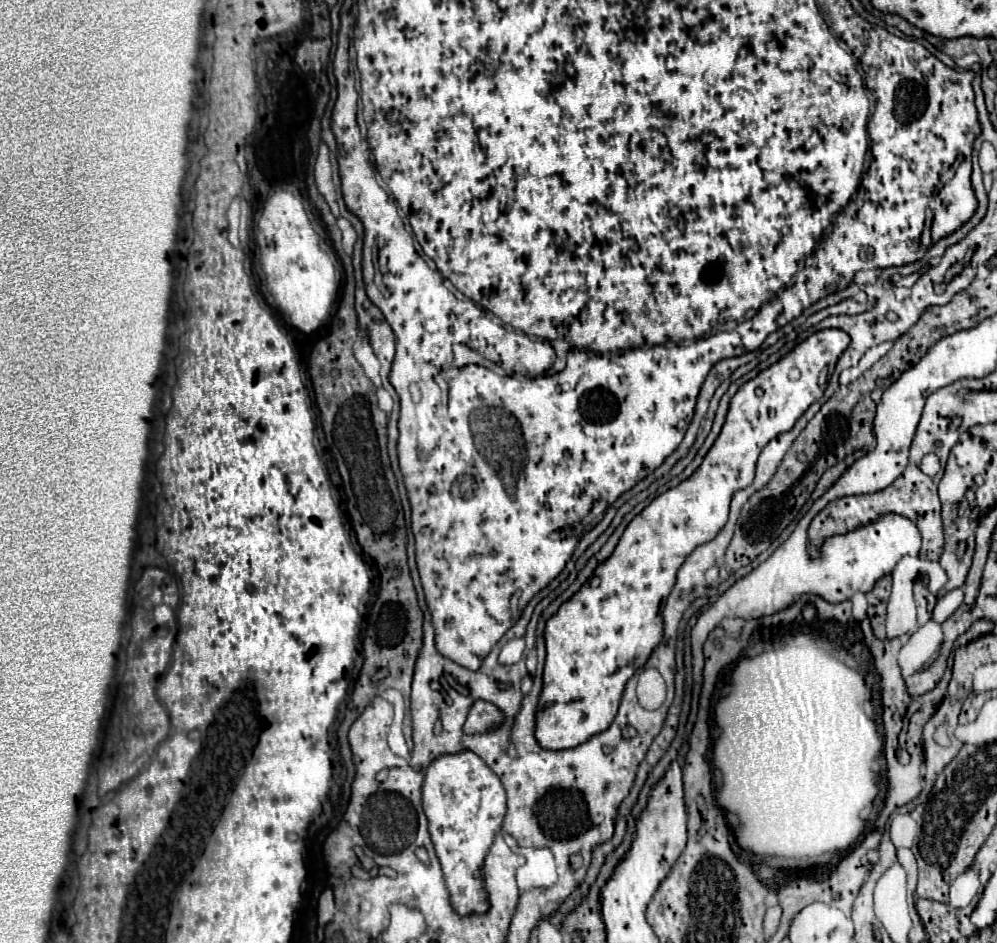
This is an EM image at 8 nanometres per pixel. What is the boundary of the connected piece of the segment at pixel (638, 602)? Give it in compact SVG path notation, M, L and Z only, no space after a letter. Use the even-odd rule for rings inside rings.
M821 330L797 344L779 362L759 372L753 380L745 382L737 394L731 398L727 420L715 444L703 458L701 466L679 486L657 496L647 508L643 508L631 524L625 528L613 554L597 566L595 574L601 578L599 588L583 586L573 598L569 598L555 616L547 620L545 644L547 660L543 670L543 690L537 708L537 728L535 738L547 750L567 750L587 742L591 736L603 732L615 718L619 708L619 698L623 696L625 682L647 664L653 650L663 640L663 616L661 606L667 600L675 584L675 574L687 554L699 544L709 542L725 526L729 514L731 496L747 488L755 478L755 462L769 440L777 434L793 428L797 418L823 396L829 368L835 368L837 358L849 346L851 338L843 330Z

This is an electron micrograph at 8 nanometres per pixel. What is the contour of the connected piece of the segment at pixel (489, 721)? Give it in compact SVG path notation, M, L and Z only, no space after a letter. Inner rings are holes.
M476 700L463 726L465 734L484 733L504 721L503 713L493 704Z

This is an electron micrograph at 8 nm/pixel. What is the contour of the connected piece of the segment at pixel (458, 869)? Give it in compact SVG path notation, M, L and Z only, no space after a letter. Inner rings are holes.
M471 752L441 756L425 770L423 810L455 910L459 914L485 912L487 894L481 882L483 858L505 816L505 790L499 778Z

